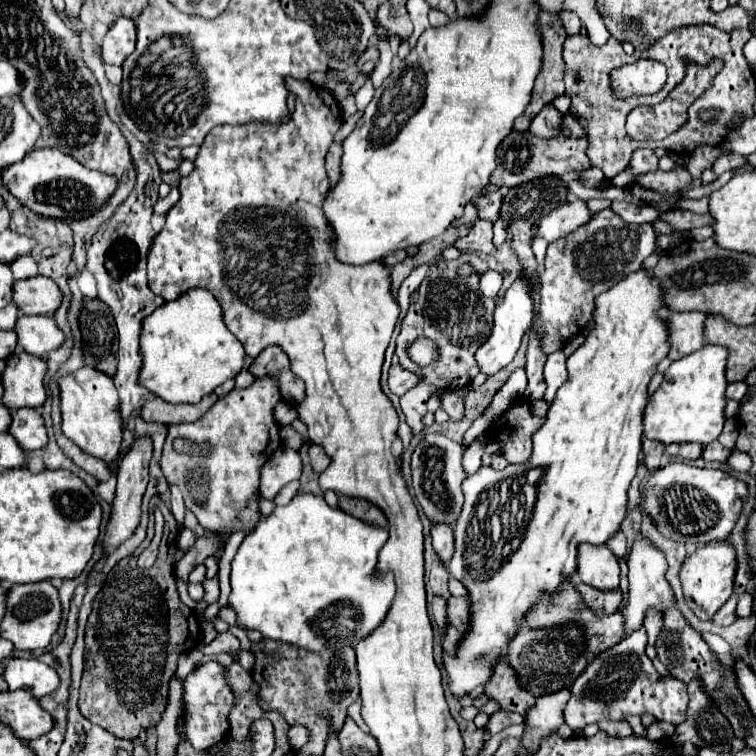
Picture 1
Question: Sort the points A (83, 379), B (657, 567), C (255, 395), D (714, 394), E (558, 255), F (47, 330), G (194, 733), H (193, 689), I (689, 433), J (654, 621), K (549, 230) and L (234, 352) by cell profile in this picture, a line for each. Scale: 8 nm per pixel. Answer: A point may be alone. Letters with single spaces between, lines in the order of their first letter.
A
B
C
D I
E
F
G H
J
K
L

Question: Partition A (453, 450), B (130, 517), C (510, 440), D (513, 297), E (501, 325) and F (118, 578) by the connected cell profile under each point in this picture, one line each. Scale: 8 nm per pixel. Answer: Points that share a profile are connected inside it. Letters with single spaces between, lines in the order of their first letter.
A
B
C
D E
F

